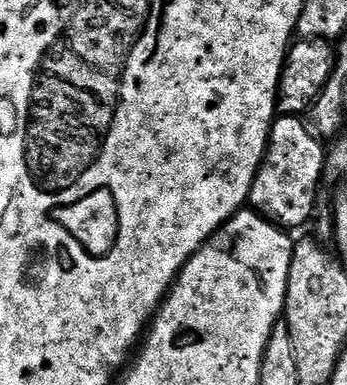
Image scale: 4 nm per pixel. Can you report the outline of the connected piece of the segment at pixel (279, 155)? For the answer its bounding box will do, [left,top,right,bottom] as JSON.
[249,116,325,230]

